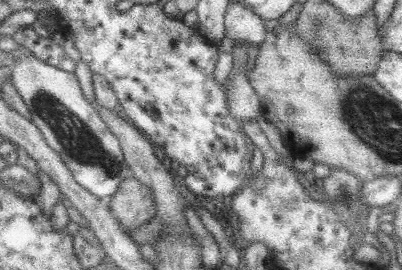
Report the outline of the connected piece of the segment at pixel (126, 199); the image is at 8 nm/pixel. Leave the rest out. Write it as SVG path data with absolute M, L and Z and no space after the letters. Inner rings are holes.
M134 176L125 179L108 202L111 211L128 231L134 231L140 225L148 223L158 211L152 187Z

